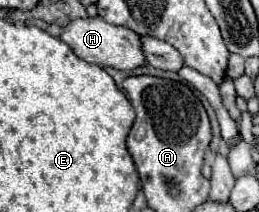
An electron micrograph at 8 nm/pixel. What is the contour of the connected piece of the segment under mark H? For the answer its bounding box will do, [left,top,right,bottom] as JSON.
[61,16,147,70]

